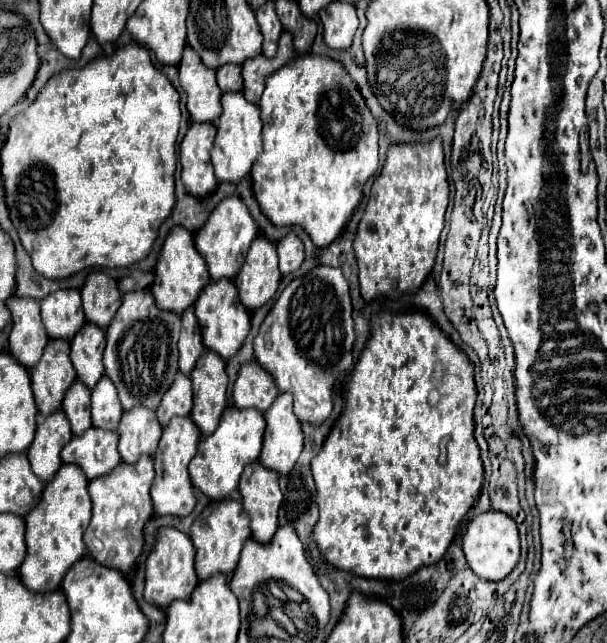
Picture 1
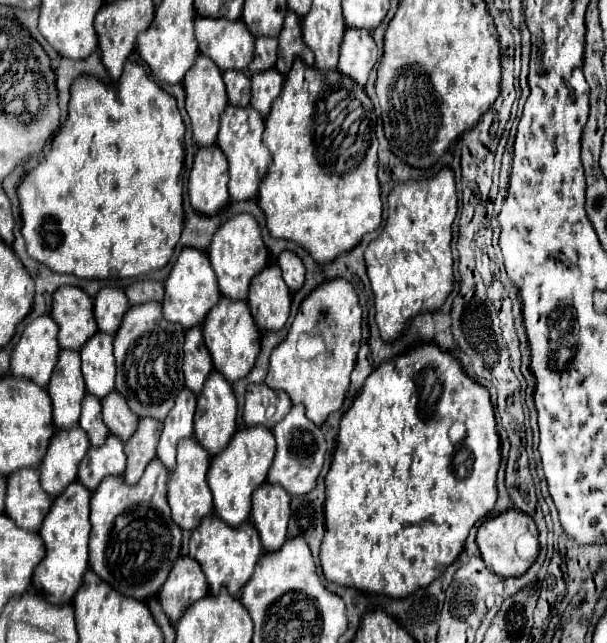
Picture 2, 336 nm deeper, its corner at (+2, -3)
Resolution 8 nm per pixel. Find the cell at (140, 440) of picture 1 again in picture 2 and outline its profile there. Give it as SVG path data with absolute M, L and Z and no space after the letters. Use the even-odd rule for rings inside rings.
M144 417L144 419L140 419L138 431L124 443L124 453L128 457L124 481L128 485L138 483L146 465L156 457L156 445L160 439L160 431L162 431L160 421Z

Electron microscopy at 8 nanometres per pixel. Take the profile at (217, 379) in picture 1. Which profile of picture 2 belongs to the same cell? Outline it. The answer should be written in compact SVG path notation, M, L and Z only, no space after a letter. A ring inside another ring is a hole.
M214 371L214 375L210 375L210 379L206 379L206 387L198 395L198 411L194 415L194 439L206 451L210 451L212 457L218 455L220 451L226 449L226 445L230 443L230 439L236 431L236 415L238 415L238 411L236 411L236 397L234 397L232 385L224 379L224 375Z

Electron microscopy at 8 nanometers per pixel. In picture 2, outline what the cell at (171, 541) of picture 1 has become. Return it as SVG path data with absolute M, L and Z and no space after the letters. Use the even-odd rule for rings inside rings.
M178 557L174 567L160 589L160 603L172 623L176 623L184 611L208 595L208 581L200 565L190 557Z

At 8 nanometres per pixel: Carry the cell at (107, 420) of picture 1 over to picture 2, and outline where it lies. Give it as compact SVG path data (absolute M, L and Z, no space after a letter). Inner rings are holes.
M112 391L110 395L106 395L106 399L102 399L102 417L110 433L122 441L134 435L140 421L140 417L130 411L126 399L118 391Z

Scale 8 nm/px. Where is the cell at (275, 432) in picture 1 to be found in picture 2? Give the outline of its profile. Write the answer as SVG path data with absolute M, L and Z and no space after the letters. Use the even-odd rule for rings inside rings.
M294 405L290 409L290 415L286 415L286 419L282 419L282 423L278 423L278 427L274 427L272 433L276 437L276 457L268 471L268 483L282 485L290 495L310 493L322 471L326 453L326 441L320 427L316 427L314 423L310 423L310 419L306 419L302 407Z

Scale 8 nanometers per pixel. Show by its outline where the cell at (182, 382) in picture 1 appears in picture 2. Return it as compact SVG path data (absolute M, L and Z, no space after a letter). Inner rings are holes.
M182 389L176 395L174 407L170 409L158 443L158 459L168 469L176 467L176 445L192 435L192 417L196 409L196 395L190 389Z

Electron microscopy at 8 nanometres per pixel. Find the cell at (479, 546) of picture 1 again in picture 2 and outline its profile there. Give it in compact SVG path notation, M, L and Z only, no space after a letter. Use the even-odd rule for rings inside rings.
M510 509L510 511L500 513L498 517L492 517L492 519L484 521L478 527L476 541L478 541L482 559L484 559L488 569L492 569L500 577L518 577L536 559L536 553L532 553L530 547L522 547L520 541L538 541L538 529L536 529L534 519L528 513L522 513L518 509Z

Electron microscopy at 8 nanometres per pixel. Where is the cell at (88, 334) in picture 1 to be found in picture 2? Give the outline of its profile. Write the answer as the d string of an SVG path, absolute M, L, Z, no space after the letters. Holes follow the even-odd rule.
M98 331L86 347L82 347L82 375L86 381L88 393L104 399L114 389L116 361L112 353L112 337Z

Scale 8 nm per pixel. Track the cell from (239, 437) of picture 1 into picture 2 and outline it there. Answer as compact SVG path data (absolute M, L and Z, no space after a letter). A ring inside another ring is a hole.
M244 427L238 431L238 435L234 435L230 447L226 447L222 455L212 457L208 485L212 489L216 515L220 519L226 519L226 523L230 523L232 527L238 527L248 521L252 509L252 493L266 481L274 453L276 441L272 431L266 431L266 427Z

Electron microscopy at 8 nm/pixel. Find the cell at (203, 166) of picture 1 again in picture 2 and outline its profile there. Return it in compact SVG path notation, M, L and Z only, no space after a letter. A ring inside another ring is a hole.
M218 145L200 149L188 177L188 197L202 215L216 215L228 203L228 161Z

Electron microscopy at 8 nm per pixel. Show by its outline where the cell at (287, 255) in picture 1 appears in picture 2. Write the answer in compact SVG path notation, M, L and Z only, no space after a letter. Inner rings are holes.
M284 251L278 257L278 265L282 269L282 275L284 275L286 285L292 291L298 291L304 285L304 273L306 273L302 259L296 253L292 253L292 251Z

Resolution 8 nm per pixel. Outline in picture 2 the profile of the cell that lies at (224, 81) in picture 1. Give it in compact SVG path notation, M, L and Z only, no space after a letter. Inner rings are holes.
M224 71L226 93L230 105L234 107L250 107L250 77L244 71Z

